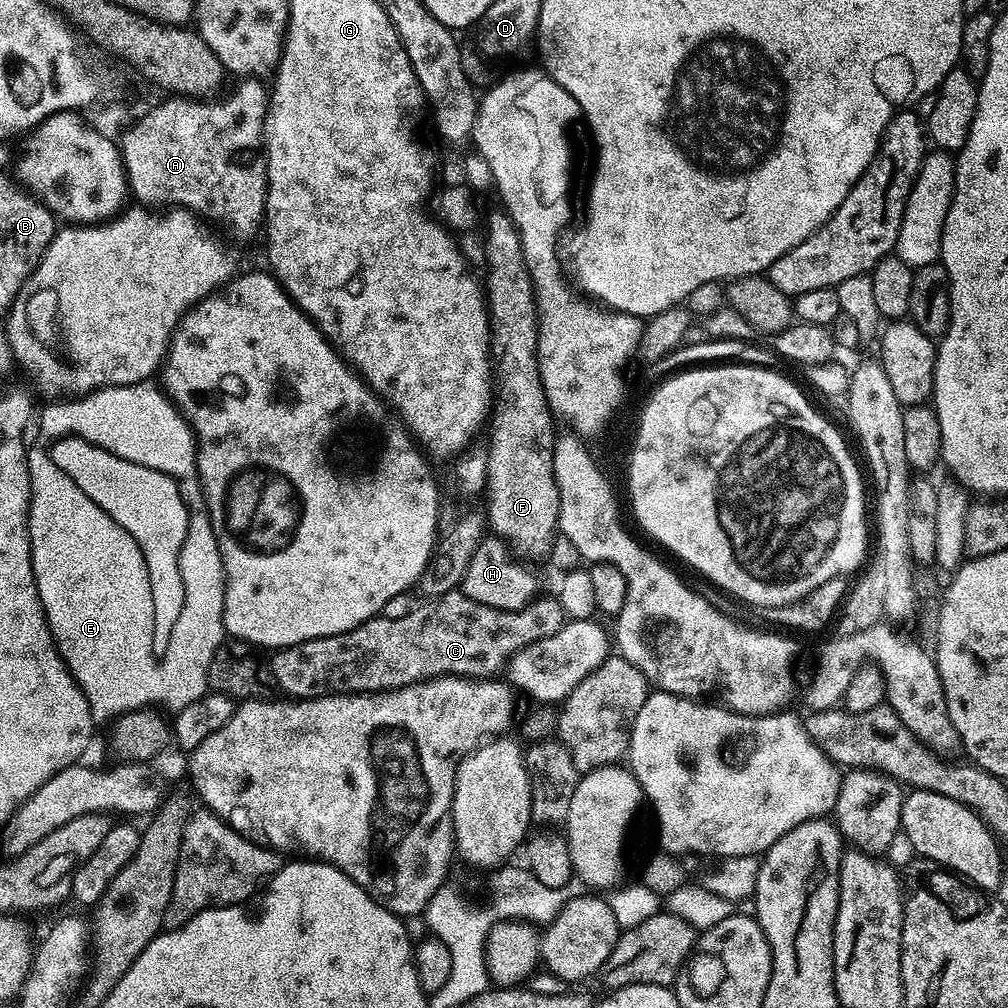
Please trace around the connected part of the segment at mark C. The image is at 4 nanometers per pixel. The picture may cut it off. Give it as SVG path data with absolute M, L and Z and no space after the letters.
M462 590L447 592L441 596L429 599L428 604L420 604L417 608L409 610L405 616L388 616L389 614L377 614L371 620L362 622L358 626L354 626L350 630L346 630L342 634L334 634L333 636L323 636L322 638L314 638L307 640L301 644L295 644L289 648L282 648L271 653L272 656L272 676L276 679L276 684L281 688L283 695L288 698L298 700L312 700L316 696L326 696L329 694L367 694L370 692L391 692L394 688L405 688L411 684L421 684L424 680L436 680L439 676L462 676L465 678L496 678L507 669L509 660L519 654L523 648L530 646L534 642L538 642L542 638L550 638L550 634L554 634L566 622L566 617L559 599L543 600L537 598L531 604L527 604L522 610L498 610L494 606L486 606L482 602L474 602L474 598L470 598Z

